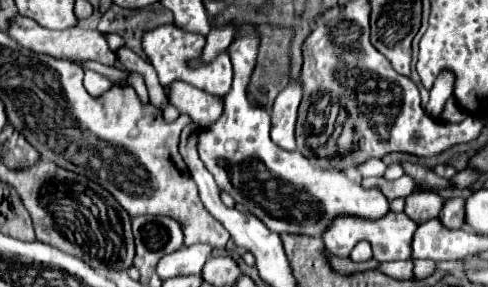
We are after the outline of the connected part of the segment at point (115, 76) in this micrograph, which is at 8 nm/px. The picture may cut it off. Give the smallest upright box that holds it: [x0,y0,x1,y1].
[80,61,129,84]

